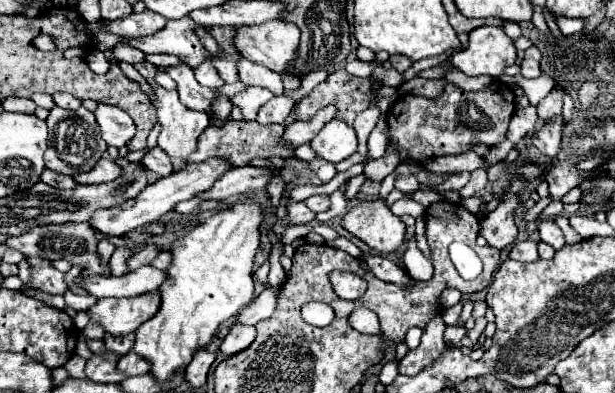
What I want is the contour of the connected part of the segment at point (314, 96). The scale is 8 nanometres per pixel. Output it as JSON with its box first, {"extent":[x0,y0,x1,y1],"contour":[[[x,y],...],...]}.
{"extent":[298,69,370,125],"contour":[[[338,69],[298,103],[298,119],[306,121],[324,105],[334,103],[338,107],[338,119],[352,125],[356,115],[368,109],[370,87],[370,79],[360,79],[350,75],[346,69]]]}

